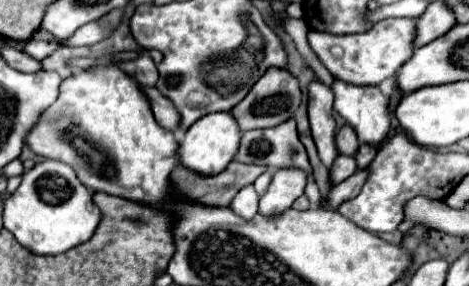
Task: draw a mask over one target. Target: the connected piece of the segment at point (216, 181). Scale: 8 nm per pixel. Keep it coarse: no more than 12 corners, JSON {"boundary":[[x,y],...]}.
{"boundary":[[231,161],[219,175],[173,169],[183,199],[225,207],[267,167]]}

